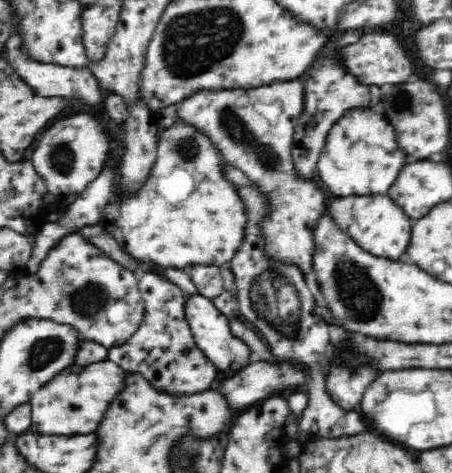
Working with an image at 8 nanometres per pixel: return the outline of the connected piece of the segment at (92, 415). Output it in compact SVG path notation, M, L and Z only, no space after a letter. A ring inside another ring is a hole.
M108 359L88 365L72 364L47 381L29 399L29 431L41 436L73 436L96 432L116 397L126 389L129 374Z

